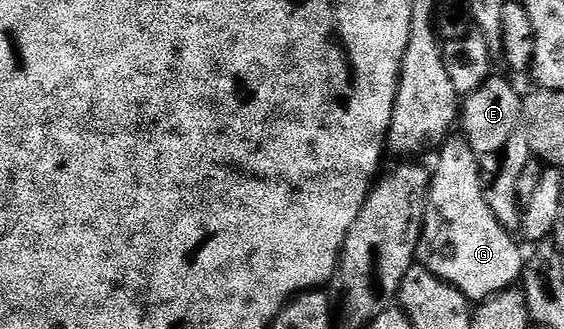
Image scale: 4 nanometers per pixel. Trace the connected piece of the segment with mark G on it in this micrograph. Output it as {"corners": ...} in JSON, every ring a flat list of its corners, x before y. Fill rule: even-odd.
{"corners":[[454,137,441,143,438,163,432,166,416,258,428,272,477,304,501,290,511,289,521,279,524,254,522,258,514,243,515,235,499,224,484,200,476,156,472,156,470,145,465,137]]}

